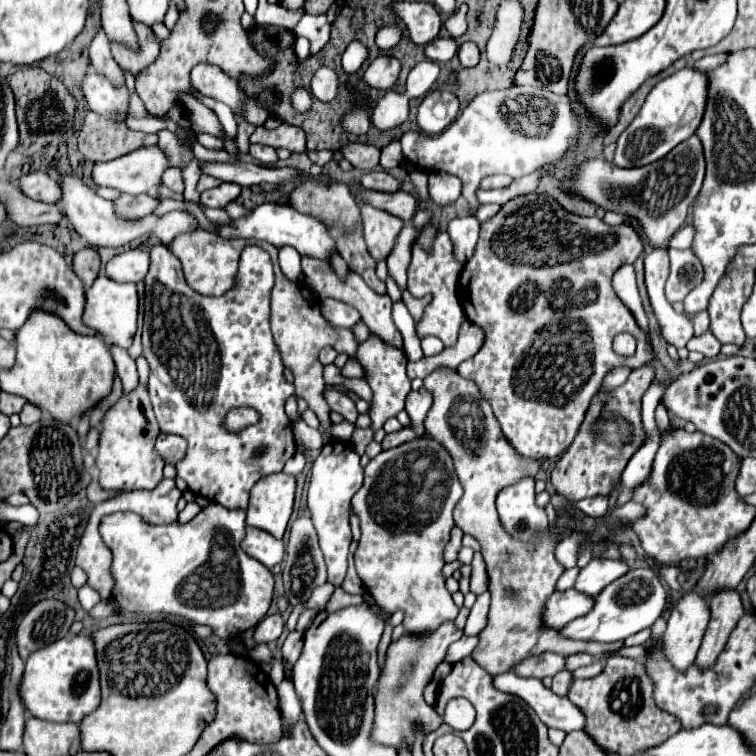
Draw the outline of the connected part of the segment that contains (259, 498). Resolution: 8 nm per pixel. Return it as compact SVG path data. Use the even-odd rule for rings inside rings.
M285 472L261 478L251 490L247 524L283 538L295 504L295 486L295 476Z

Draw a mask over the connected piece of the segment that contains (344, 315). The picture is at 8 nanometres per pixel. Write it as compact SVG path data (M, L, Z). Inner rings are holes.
M327 298L321 302L321 314L325 316L327 322L331 322L333 326L341 326L341 328L351 328L361 318L353 306L337 302L333 298Z

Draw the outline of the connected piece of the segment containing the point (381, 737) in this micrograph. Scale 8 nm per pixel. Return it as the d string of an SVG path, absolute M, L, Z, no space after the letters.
M453 622L441 624L433 634L425 638L409 638L407 634L389 646L385 670L383 676L377 682L377 696L375 696L375 724L383 724L381 730L373 728L373 738L387 746L401 746L401 740L405 738L409 744L413 742L413 724L421 724L425 732L435 730L443 720L423 700L423 688L429 684L429 678L433 676L435 668L443 662L445 650L451 642L459 640L463 636L463 630L459 630Z

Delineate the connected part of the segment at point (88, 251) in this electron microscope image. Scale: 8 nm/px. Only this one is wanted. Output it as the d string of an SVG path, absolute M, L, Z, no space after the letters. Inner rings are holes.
M91 246L81 248L75 256L73 256L73 272L83 280L85 286L91 286L93 280L97 278L101 268L101 258L99 252Z

